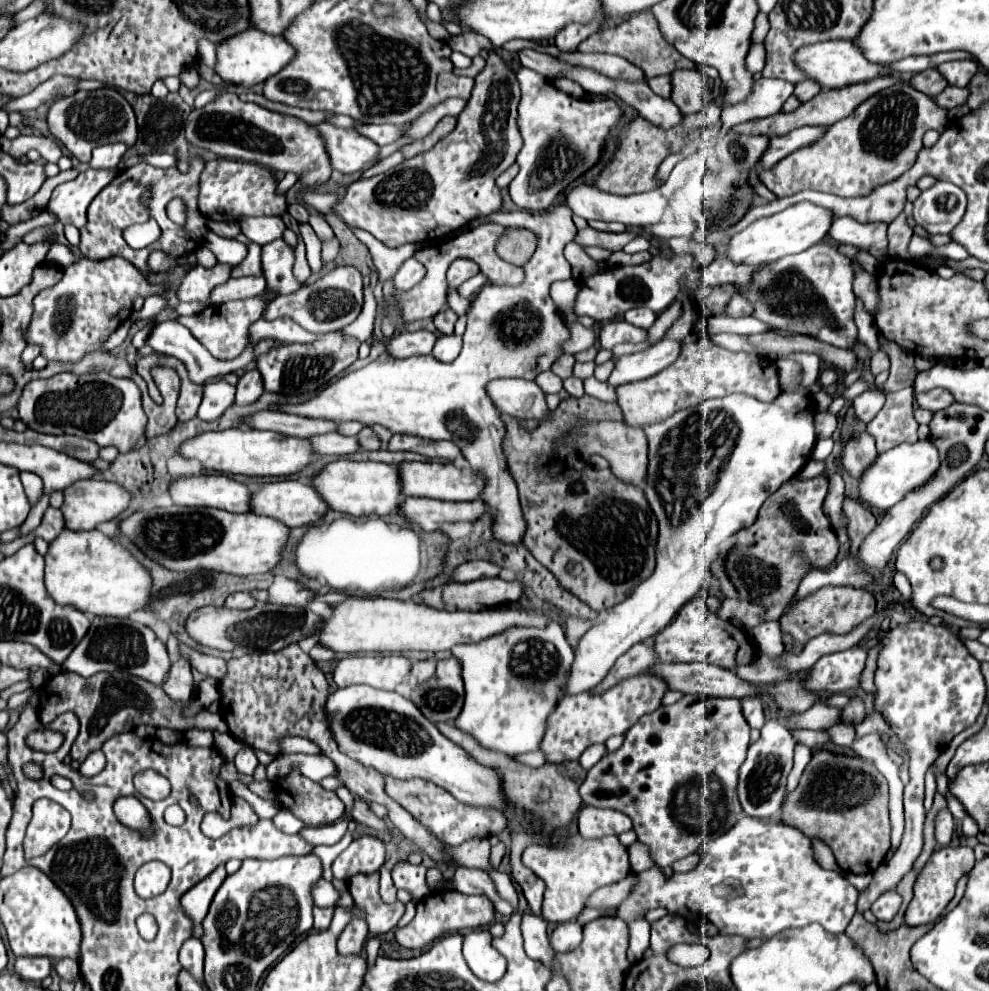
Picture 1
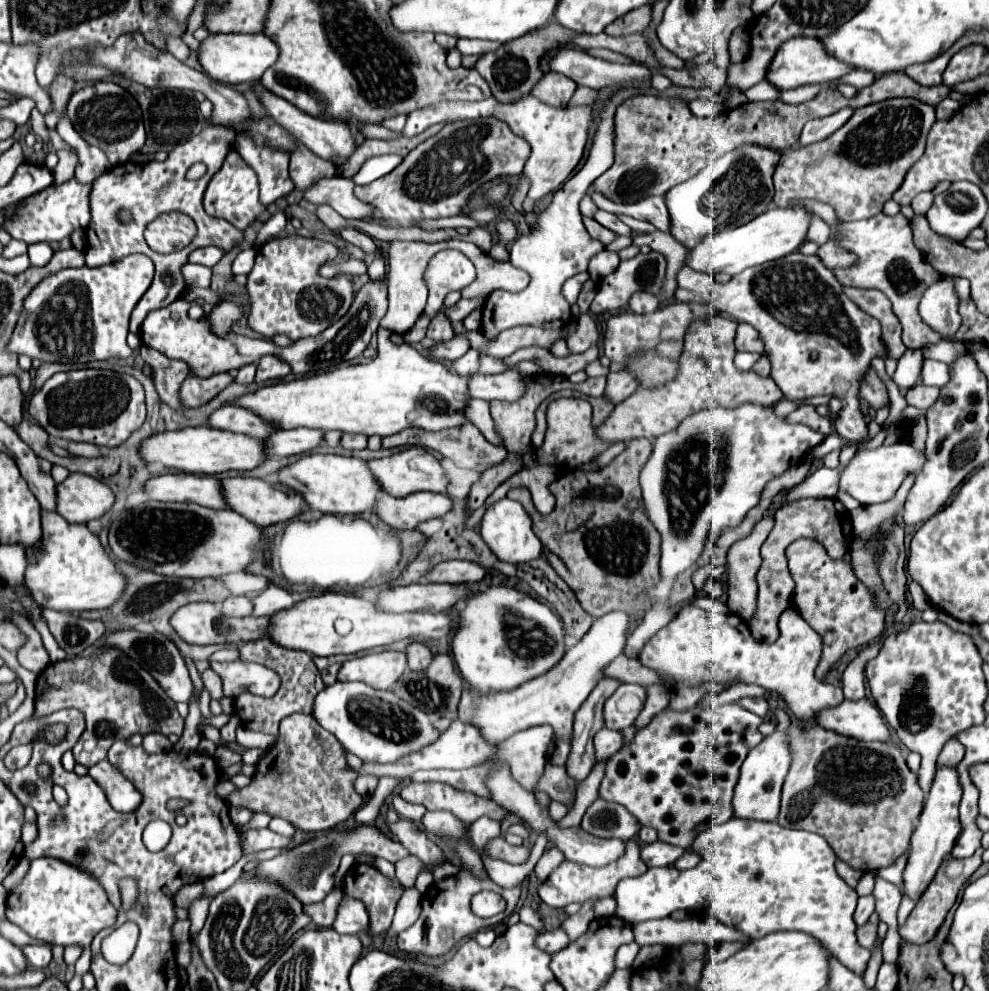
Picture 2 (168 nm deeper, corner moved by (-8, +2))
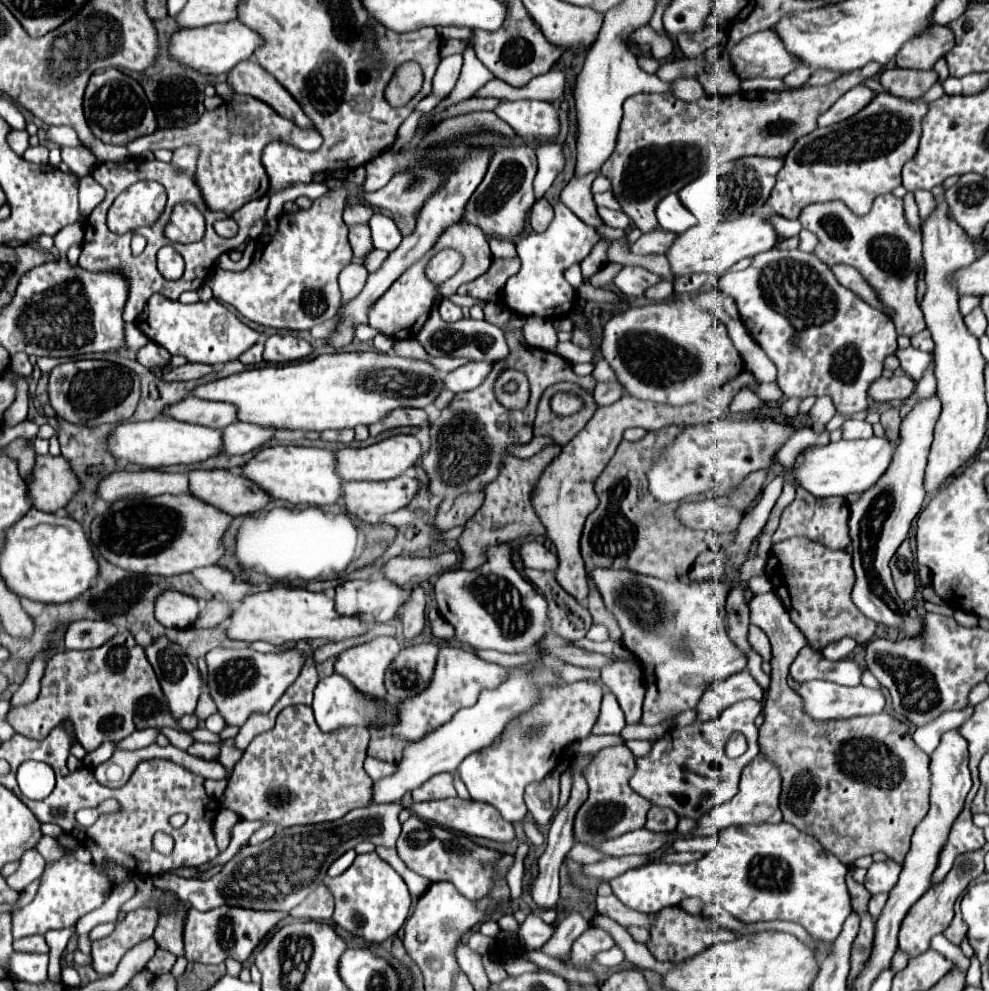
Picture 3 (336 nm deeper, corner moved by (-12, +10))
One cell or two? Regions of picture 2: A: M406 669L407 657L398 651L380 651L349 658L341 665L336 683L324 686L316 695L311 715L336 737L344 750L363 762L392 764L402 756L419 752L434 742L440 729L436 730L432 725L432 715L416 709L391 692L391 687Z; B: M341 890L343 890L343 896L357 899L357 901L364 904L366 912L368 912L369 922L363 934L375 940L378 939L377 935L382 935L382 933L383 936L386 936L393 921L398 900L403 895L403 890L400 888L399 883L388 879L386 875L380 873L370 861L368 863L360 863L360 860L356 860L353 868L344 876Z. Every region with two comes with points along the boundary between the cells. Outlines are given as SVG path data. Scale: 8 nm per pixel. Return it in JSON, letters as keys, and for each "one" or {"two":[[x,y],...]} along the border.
{"A":{"two":[[338,680],[357,680],[377,689],[390,690]]},"B":"one"}

